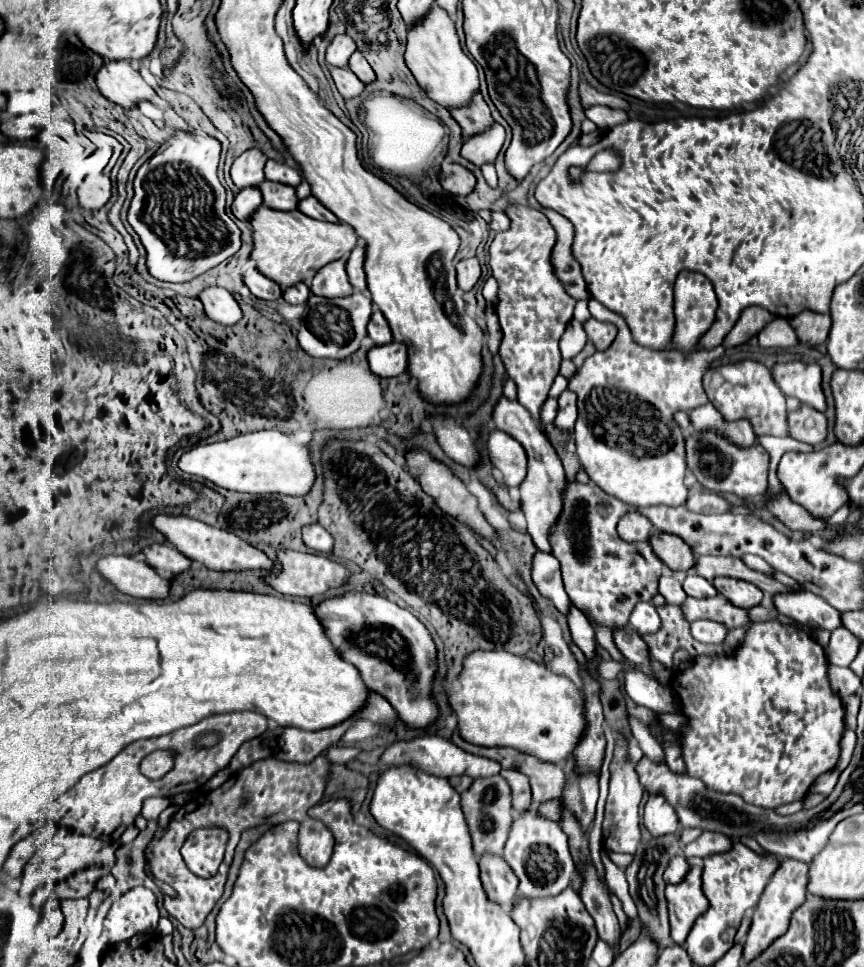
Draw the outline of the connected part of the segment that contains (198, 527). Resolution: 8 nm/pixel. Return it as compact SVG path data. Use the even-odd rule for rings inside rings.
M158 514L152 520L152 526L162 532L184 556L190 560L196 560L204 564L210 570L224 570L224 572L240 572L240 570L264 570L272 572L274 564L272 560L252 544L240 540L236 534L226 530L216 530L214 526L208 526L200 520L192 520L188 516L170 516L170 514Z

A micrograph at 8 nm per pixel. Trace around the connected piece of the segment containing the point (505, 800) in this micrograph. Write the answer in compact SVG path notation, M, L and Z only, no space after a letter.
M490 776L490 778L476 778L474 784L462 792L462 810L472 834L472 846L474 854L480 858L482 854L494 854L502 856L504 842L508 840L508 832L514 822L512 812L512 792L508 782L502 776Z

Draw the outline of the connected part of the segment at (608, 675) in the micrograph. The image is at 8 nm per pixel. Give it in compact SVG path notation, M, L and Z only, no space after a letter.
M602 661L597 668L600 677L611 680L617 677L619 672L624 672L625 666L616 661Z

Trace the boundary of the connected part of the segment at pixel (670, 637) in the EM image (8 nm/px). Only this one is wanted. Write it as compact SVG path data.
M666 604L662 608L658 608L658 614L662 618L662 626L658 632L654 634L646 634L644 640L652 650L652 656L656 656L656 660L664 666L664 668L672 668L674 664L674 652L678 648L684 648L690 652L690 656L696 654L724 654L726 652L726 644L718 644L718 646L708 646L708 644L700 644L696 640L692 640L690 636L690 626L688 620L684 620L684 612L672 604Z

